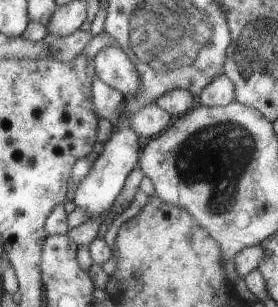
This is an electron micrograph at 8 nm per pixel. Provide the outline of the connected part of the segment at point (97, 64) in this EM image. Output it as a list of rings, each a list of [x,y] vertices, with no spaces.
[[[117,44],[103,47],[92,60],[95,74],[103,83],[120,91],[122,95],[137,91],[137,71]]]

